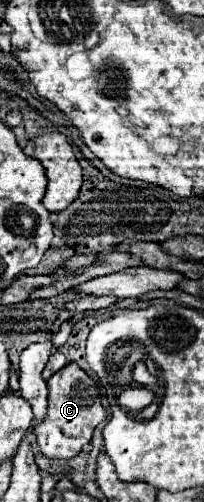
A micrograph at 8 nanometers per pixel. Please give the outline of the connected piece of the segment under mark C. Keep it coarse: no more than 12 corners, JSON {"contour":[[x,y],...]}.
{"contour":[[73,362],[47,380],[41,454],[73,458],[107,416]]}

